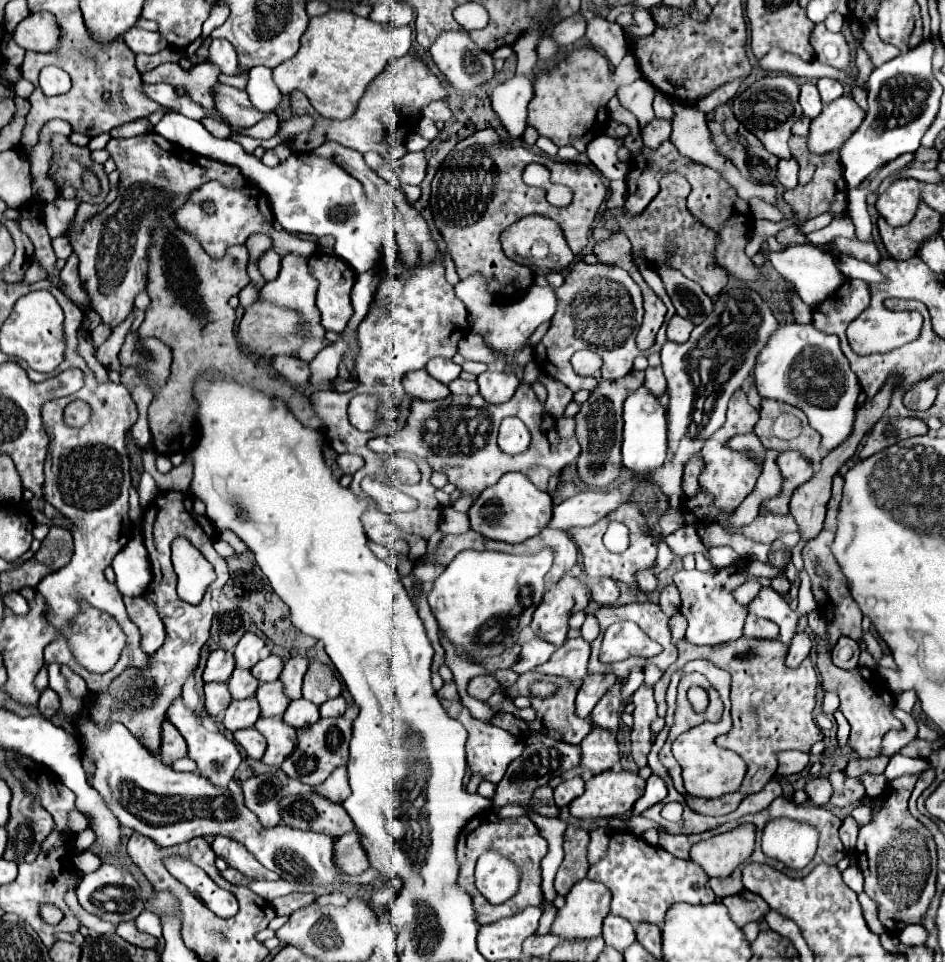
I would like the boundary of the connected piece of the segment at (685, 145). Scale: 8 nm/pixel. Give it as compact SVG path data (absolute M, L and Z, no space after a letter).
M673 103L673 109L675 109L675 117L672 119L671 143L675 145L675 141L677 141L677 151L683 157L719 171L731 183L731 187L737 191L737 195L741 199L749 201L753 195L757 195L757 197L763 197L765 201L769 201L771 205L775 205L775 187L773 185L755 185L753 181L747 181L745 177L739 175L739 171L735 169L735 165L727 157L715 153L715 147L711 145L711 137L709 137L709 129L707 129L707 121L705 121L703 111L699 111L697 107L687 107L687 105L679 105L679 103Z

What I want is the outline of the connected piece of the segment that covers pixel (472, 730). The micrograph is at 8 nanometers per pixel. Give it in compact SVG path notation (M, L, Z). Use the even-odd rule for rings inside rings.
M441 701L441 705L445 707L445 711L449 713L449 717L457 719L463 723L463 727L469 731L469 739L467 739L467 765L471 769L471 775L479 775L483 781L491 781L491 783L499 783L509 767L509 763L513 759L517 759L523 753L523 741L517 741L515 735L511 735L505 729L499 729L491 723L479 721L475 717L471 717L469 709L465 709L461 703L455 701Z

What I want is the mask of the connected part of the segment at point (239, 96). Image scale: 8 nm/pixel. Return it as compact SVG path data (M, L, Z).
M215 85L215 109L229 123L231 135L239 135L241 129L247 129L261 121L263 113L253 107L247 93L229 85Z

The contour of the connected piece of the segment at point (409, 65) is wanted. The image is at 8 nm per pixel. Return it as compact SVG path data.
M405 55L405 57L391 61L385 67L385 71L381 71L369 83L369 93L365 93L359 99L355 113L343 121L331 121L331 119L319 117L303 93L299 93L299 91L291 93L293 117L311 115L311 117L315 117L315 125L309 131L297 133L293 137L281 137L281 141L295 155L311 153L319 145L323 145L325 141L335 141L335 143L349 147L349 149L355 149L359 153L375 151L389 161L397 161L407 153L405 137L415 129L415 125L421 117L421 109L437 99L447 99L447 89L443 87L443 83L437 79L437 75L431 73L431 69L419 57Z

